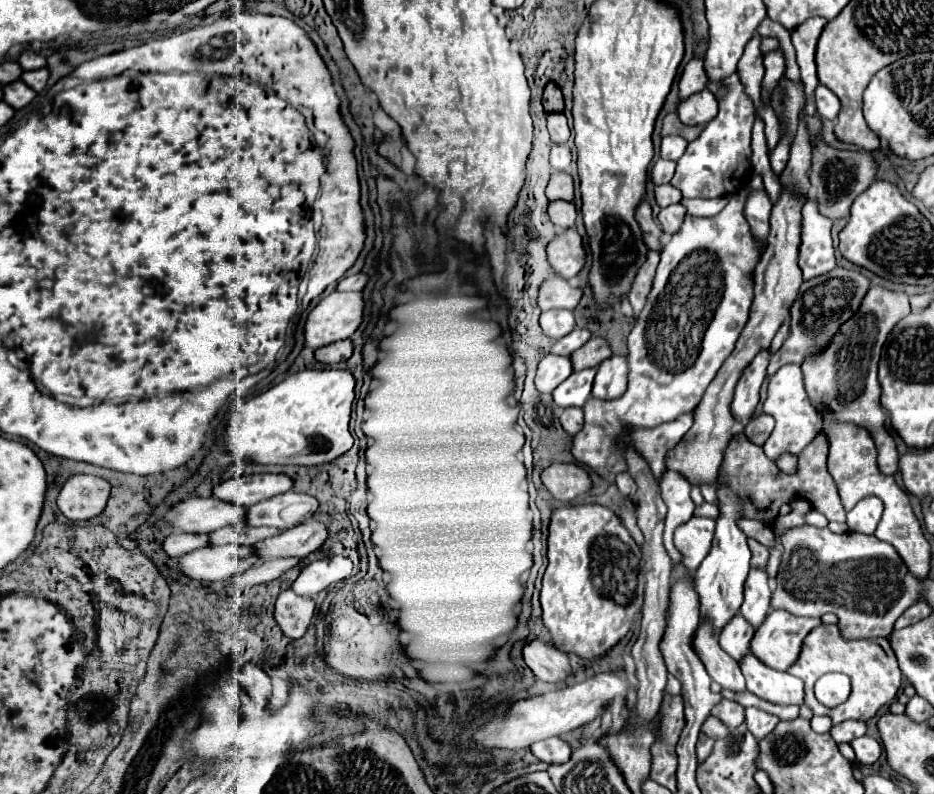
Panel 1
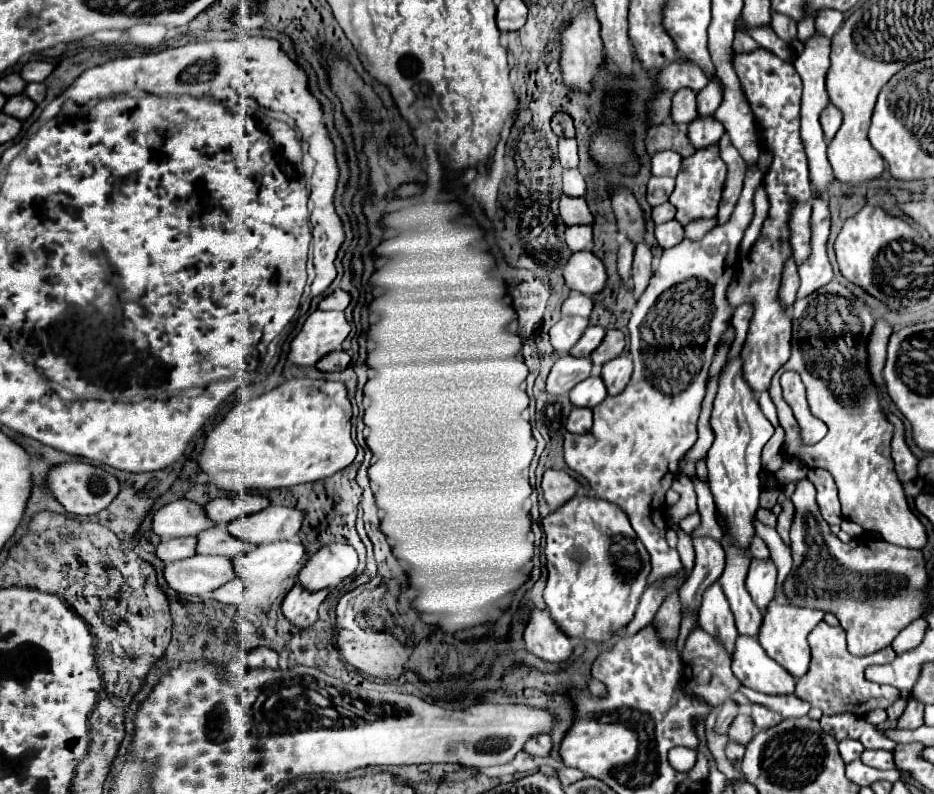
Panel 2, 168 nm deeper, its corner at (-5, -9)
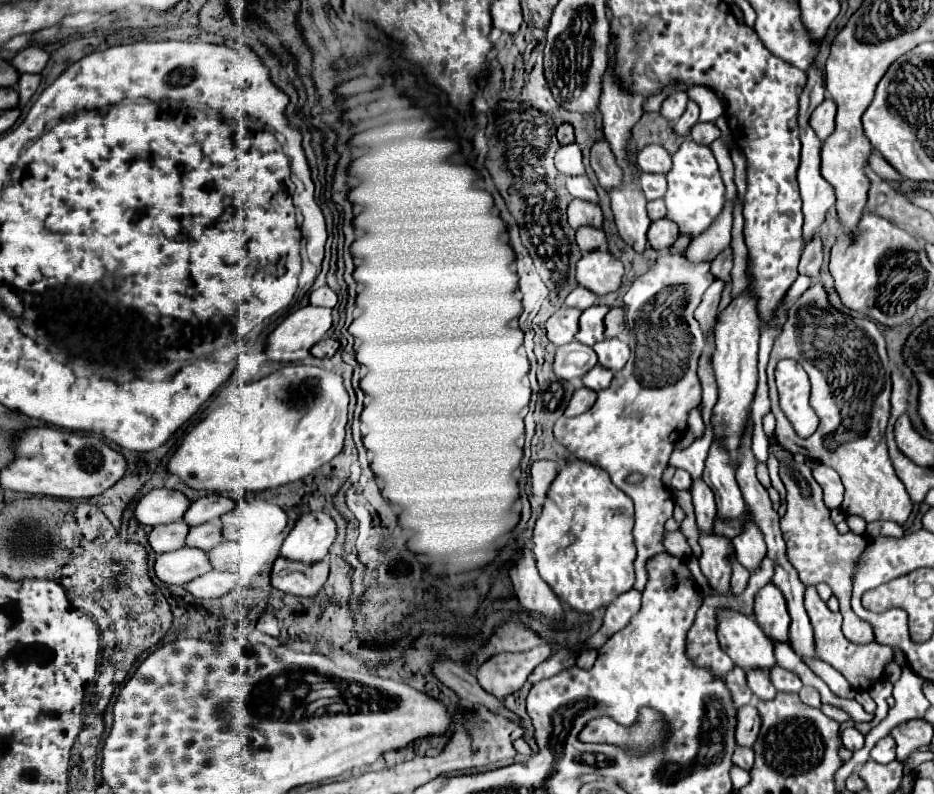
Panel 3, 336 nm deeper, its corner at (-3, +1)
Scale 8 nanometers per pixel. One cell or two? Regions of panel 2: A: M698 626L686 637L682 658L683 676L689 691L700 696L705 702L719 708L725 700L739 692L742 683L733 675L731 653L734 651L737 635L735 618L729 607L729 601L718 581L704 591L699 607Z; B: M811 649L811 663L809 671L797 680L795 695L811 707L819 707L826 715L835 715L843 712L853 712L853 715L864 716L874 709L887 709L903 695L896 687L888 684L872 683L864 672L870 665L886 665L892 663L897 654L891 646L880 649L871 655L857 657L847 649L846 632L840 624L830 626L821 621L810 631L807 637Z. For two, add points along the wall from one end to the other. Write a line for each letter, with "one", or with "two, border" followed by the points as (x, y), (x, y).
A: two, border (698, 626), (708, 633), (715, 635), (730, 654)
B: one

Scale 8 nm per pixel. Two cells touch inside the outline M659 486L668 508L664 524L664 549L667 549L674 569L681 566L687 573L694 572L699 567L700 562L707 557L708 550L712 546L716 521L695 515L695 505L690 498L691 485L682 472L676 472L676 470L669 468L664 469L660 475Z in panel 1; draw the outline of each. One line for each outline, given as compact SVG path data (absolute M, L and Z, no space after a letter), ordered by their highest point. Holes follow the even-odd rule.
M666 468L660 475L659 486L668 508L664 524L664 549L667 549L674 569L678 569L682 554L675 549L673 533L677 526L688 522L695 514L695 505L690 498L691 485L682 472Z
M693 515L688 522L680 524L673 533L675 549L682 554L680 566L687 573L694 572L707 557L715 535L716 521Z

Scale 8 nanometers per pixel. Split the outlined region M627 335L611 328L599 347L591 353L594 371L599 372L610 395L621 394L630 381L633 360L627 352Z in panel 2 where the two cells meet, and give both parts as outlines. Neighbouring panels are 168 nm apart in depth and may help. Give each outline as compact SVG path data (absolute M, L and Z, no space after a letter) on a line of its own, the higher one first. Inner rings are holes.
M616 328L608 329L599 347L596 347L595 351L591 353L594 371L599 372L604 363L621 356L626 349L627 335Z
M627 352L604 363L599 374L604 380L606 390L610 395L621 394L630 381L633 372L633 360Z

